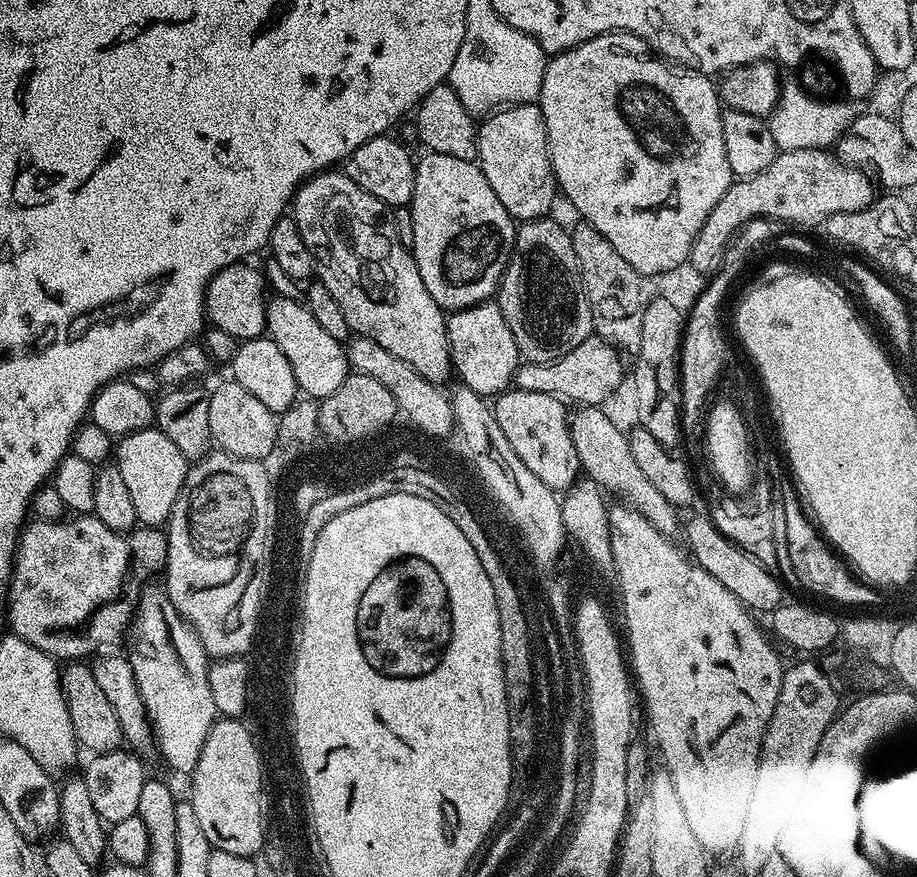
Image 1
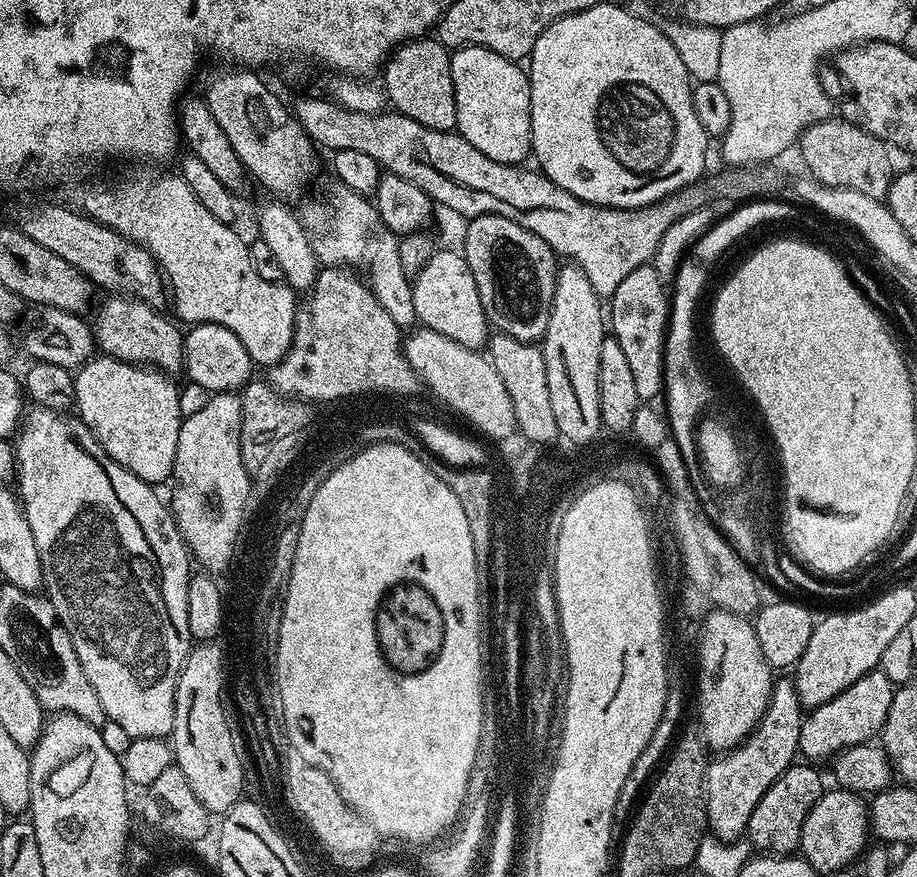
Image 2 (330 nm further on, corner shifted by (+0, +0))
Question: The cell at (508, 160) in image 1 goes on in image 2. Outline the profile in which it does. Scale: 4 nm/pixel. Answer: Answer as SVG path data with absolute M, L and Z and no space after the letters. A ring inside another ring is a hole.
M473 44L467 48L458 48L451 53L452 61L450 62L450 74L454 78L454 98L458 106L458 118L456 119L455 131L466 138L466 142L470 142L470 146L474 146L474 150L482 150L482 154L486 154L486 158L494 158L494 162L502 162L503 164L523 165L524 160L529 159L532 152L532 107L530 106L530 82L528 81L527 71L517 61L508 60L502 54L498 54L489 48L479 48Z

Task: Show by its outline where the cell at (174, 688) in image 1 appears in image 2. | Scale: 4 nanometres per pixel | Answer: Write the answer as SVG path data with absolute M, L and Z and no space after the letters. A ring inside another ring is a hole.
M32 406L27 409L26 415L19 427L18 435L14 440L14 451L16 453L16 475L15 479L20 480L20 488L18 487L18 496L22 501L22 507L26 518L30 522L30 530L34 534L34 542L38 545L38 558L42 562L42 570L44 571L44 586L43 591L46 593L48 600L54 606L57 618L60 619L60 625L64 627L70 634L70 642L74 642L74 650L78 654L78 662L82 662L82 670L86 670L86 678L90 678L90 686L94 686L94 691L98 693L98 699L102 701L102 710L105 717L109 721L118 723L122 729L126 730L131 738L168 738L172 735L172 727L174 726L174 694L176 693L176 683L180 677L180 671L184 668L184 663L188 657L188 653L194 647L194 641L190 634L190 626L187 618L187 586L190 577L190 553L187 544L185 544L180 531L176 525L176 520L172 517L171 507L167 503L160 501L160 496L155 487L147 484L142 478L138 478L134 474L130 474L130 470L126 470L118 462L114 462L114 458L110 458L110 454L106 454L106 450L102 450L102 446L96 441L96 435L82 423L79 418L72 414L61 414L50 410L49 408L40 408Z

